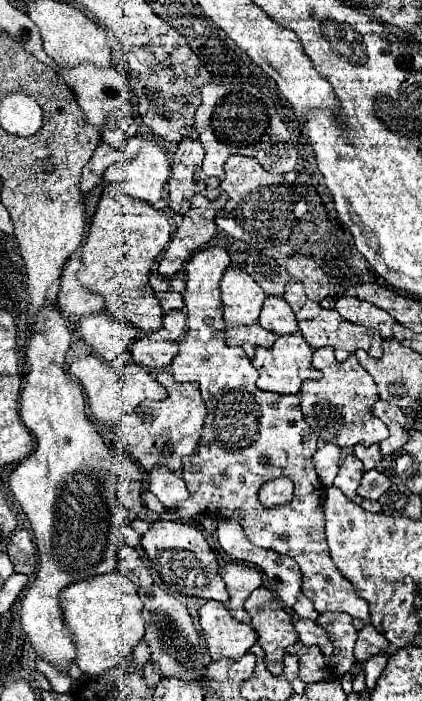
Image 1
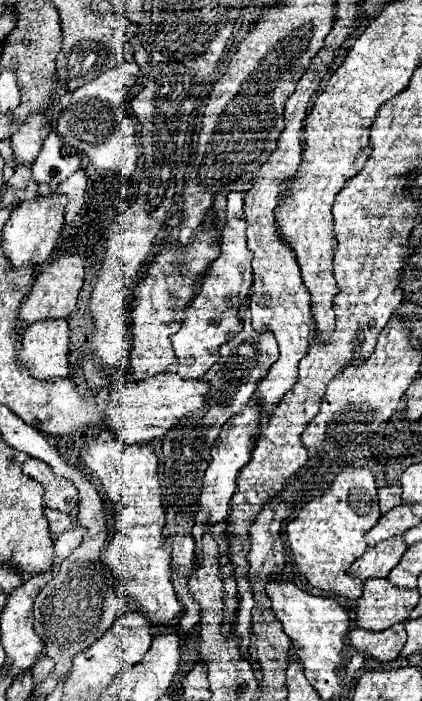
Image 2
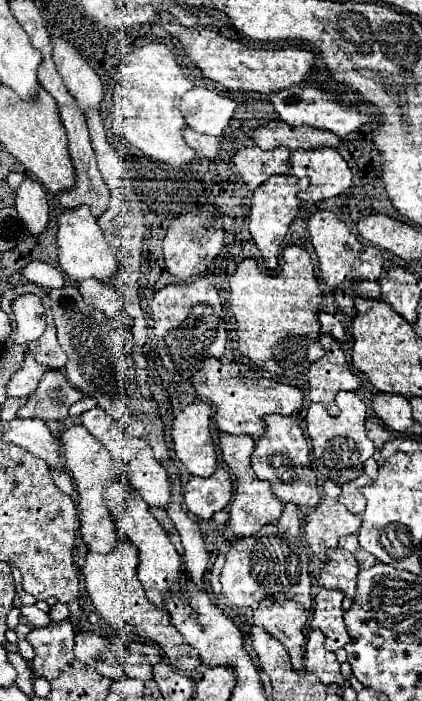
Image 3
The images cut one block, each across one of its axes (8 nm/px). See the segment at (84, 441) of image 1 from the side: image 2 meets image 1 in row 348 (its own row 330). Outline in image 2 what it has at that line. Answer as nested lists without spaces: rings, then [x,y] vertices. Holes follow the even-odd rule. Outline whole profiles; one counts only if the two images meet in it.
[[[40,320],[28,326],[22,340],[22,362],[30,364],[30,372],[38,380],[68,376],[68,324],[66,320]]]

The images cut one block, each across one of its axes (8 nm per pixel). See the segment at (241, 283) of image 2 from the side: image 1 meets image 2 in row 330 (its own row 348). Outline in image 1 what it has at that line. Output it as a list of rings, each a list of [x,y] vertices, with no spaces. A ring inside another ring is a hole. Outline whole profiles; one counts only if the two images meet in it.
[[[210,246],[200,250],[192,256],[192,260],[186,264],[186,292],[184,292],[184,306],[186,306],[186,326],[188,332],[178,338],[178,354],[172,360],[172,374],[176,382],[198,382],[202,400],[206,402],[208,416],[204,422],[204,428],[200,432],[198,442],[198,454],[192,454],[190,458],[182,460],[182,476],[190,490],[190,498],[184,502],[178,502],[176,508],[168,508],[168,512],[176,514],[178,520],[190,520],[196,514],[208,514],[212,518],[236,518],[252,544],[258,544],[262,548],[276,550],[280,554],[286,554],[296,560],[302,572],[302,592],[314,602],[314,608],[318,612],[346,612],[352,618],[360,618],[364,622],[370,620],[368,604],[354,592],[354,586],[334,568],[328,544],[324,536],[324,520],[322,520],[322,498],[324,488],[314,472],[312,466],[312,454],[316,448],[316,434],[314,430],[304,422],[304,416],[300,412],[300,398],[288,396],[288,394],[276,394],[276,392],[264,392],[256,388],[258,372],[248,360],[248,356],[240,348],[230,348],[224,344],[224,304],[220,300],[220,280],[230,266],[230,256],[222,246]],[[286,476],[294,484],[294,500],[288,506],[278,508],[264,508],[258,500],[258,488],[274,478]]]

